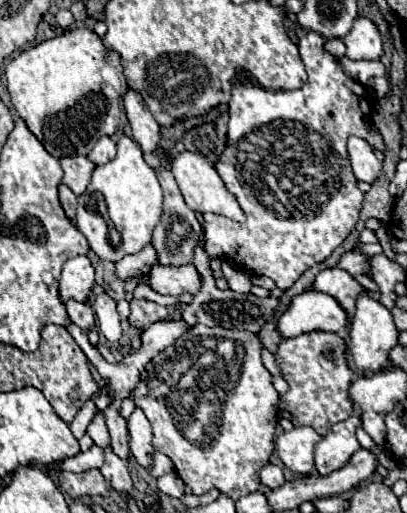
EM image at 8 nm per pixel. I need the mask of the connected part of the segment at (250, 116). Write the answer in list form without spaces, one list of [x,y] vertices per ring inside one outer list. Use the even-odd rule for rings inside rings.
[[[307,32],[299,40],[299,54],[309,72],[309,80],[299,90],[267,92],[257,84],[249,84],[245,78],[241,78],[233,88],[233,98],[229,102],[231,120],[227,148],[223,150],[223,156],[219,156],[215,168],[223,182],[227,182],[229,192],[239,200],[247,220],[233,222],[217,214],[203,214],[205,252],[211,258],[229,258],[241,270],[269,276],[281,290],[291,288],[307,268],[329,258],[359,220],[363,192],[357,188],[357,178],[349,166],[347,138],[379,136],[377,142],[383,144],[385,152],[383,136],[369,126],[369,114],[375,102],[371,104],[367,88],[349,78],[337,58],[325,50],[327,42],[329,38],[317,32]]]

